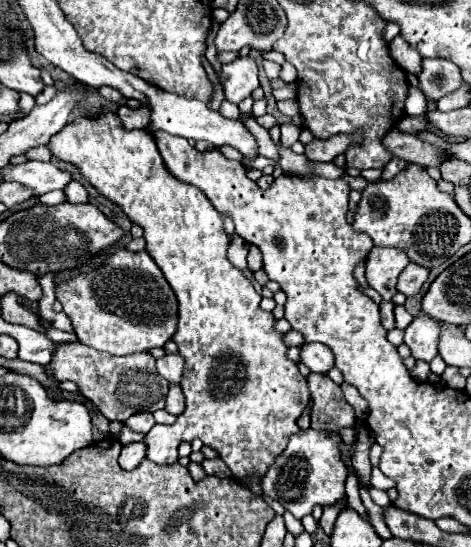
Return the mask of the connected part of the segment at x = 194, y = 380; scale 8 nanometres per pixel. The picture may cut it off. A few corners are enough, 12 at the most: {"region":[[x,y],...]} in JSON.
{"region":[[114,112],[48,148],[144,230],[178,300],[186,410],[264,476],[310,392],[276,318],[228,262],[222,216]]}

